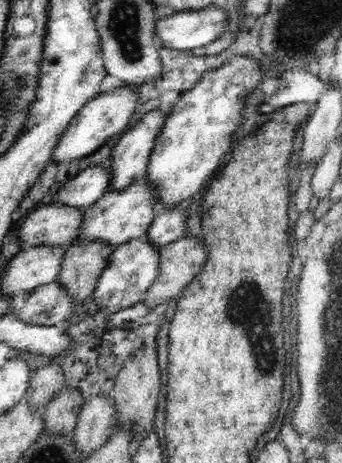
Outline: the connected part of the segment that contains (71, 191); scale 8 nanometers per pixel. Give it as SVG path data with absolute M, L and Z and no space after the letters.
M110 164L88 166L68 179L58 190L58 202L82 210L92 206L105 192L112 180Z

